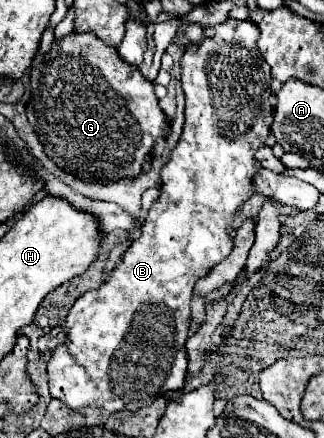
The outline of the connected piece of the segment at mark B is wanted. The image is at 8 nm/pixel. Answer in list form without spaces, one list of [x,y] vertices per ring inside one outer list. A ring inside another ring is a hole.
[[[228,19],[220,25],[212,25],[204,29],[204,41],[198,43],[192,51],[190,45],[186,47],[186,53],[182,57],[182,89],[186,95],[186,123],[184,123],[184,131],[182,137],[176,145],[176,149],[170,155],[170,161],[164,165],[160,177],[162,177],[162,187],[160,187],[160,197],[152,203],[146,223],[142,223],[138,235],[134,237],[132,245],[126,249],[122,263],[112,271],[112,277],[102,283],[98,289],[84,293],[70,309],[68,317],[66,317],[66,345],[62,347],[62,353],[58,353],[58,349],[52,353],[50,361],[48,361],[48,383],[50,383],[50,393],[56,399],[62,399],[64,405],[68,405],[70,409],[80,409],[80,407],[100,407],[106,409],[110,413],[114,411],[122,411],[122,409],[130,409],[136,411],[140,407],[150,405],[154,399],[158,399],[160,395],[164,395],[166,391],[176,391],[184,387],[186,381],[186,337],[188,337],[188,327],[190,327],[190,299],[192,299],[192,289],[194,283],[204,277],[216,263],[220,263],[224,257],[230,255],[232,247],[234,247],[234,237],[232,237],[232,221],[234,215],[238,213],[238,209],[242,207],[244,201],[248,201],[256,189],[254,189],[254,175],[262,169],[260,161],[254,157],[256,151],[260,147],[266,145],[266,139],[270,135],[270,127],[266,125],[266,117],[272,113],[272,103],[268,101],[272,97],[272,77],[270,77],[270,67],[268,65],[256,65],[256,61],[262,61],[262,55],[258,51],[258,41],[260,37],[260,29],[256,23],[252,23],[250,19],[246,21],[238,21],[238,19]]]

